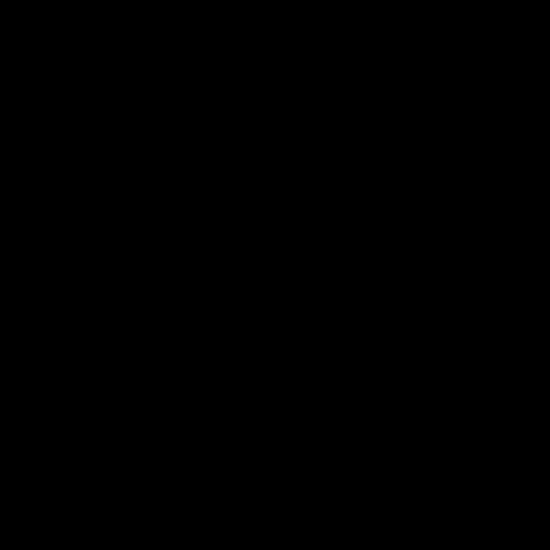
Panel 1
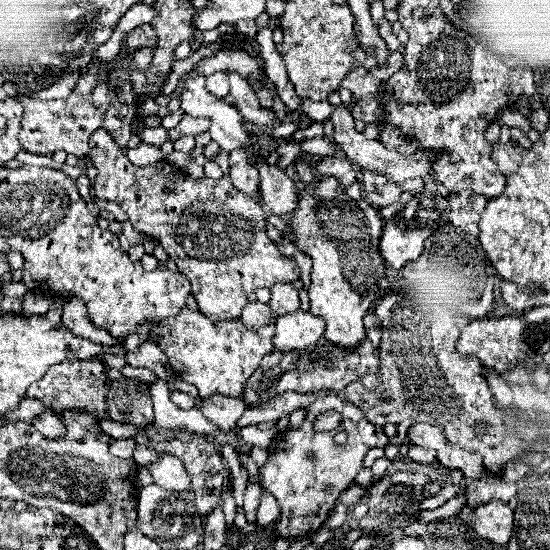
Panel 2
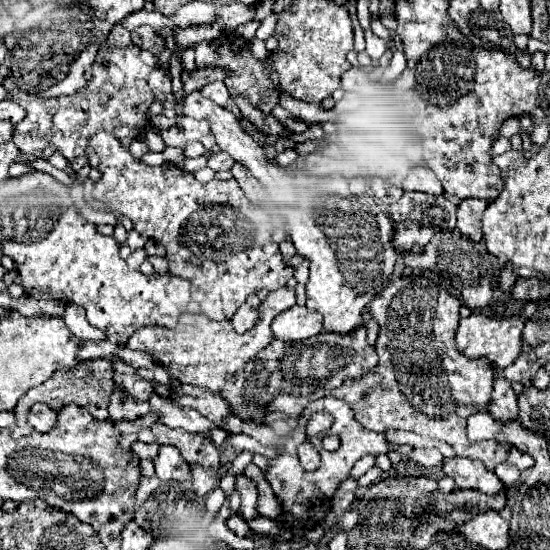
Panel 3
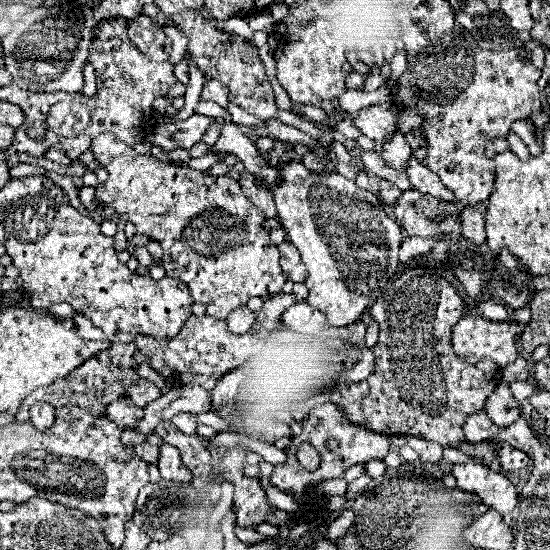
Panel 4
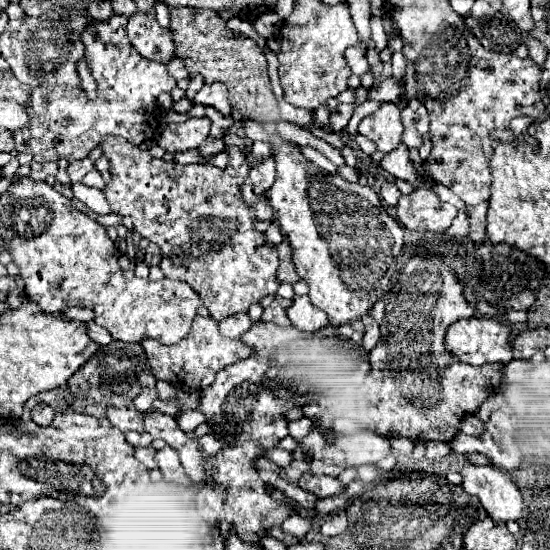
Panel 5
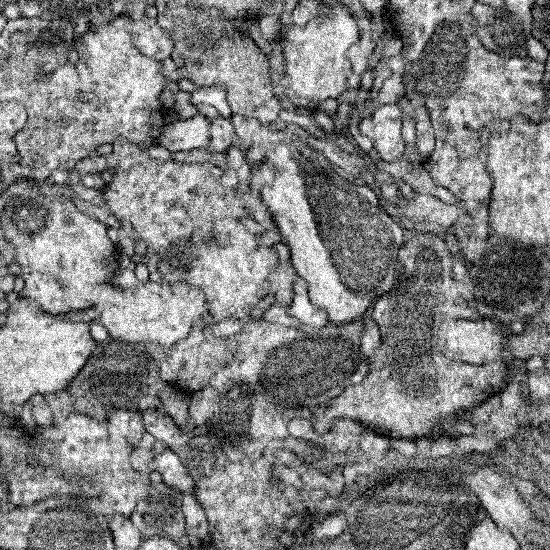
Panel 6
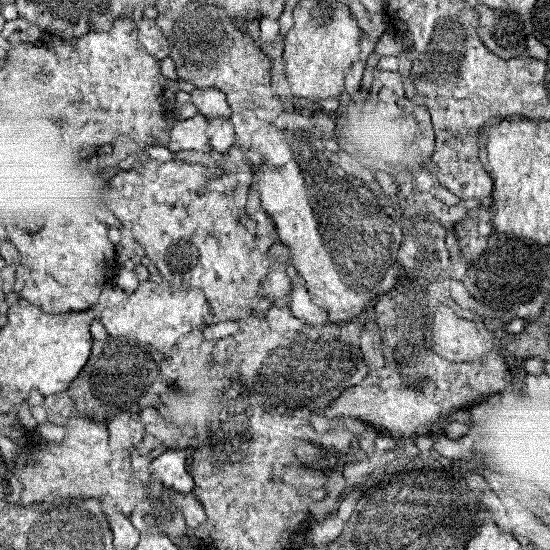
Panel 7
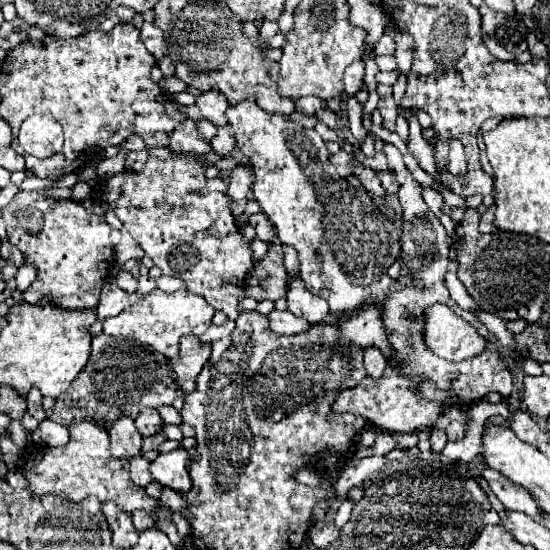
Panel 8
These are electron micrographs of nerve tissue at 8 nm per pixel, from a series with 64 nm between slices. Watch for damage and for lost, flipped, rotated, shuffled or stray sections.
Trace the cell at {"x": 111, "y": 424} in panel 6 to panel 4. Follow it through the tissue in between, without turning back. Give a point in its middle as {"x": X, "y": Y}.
{"x": 124, "y": 412}

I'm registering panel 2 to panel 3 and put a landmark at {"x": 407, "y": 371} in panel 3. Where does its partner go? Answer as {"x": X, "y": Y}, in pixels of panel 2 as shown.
{"x": 408, "y": 375}

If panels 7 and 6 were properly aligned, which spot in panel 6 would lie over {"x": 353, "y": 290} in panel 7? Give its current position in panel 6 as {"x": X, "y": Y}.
{"x": 353, "y": 290}

